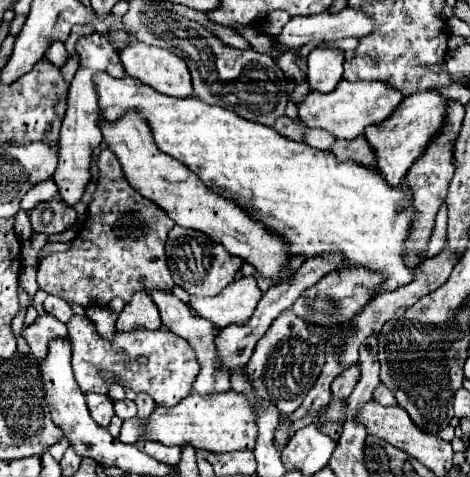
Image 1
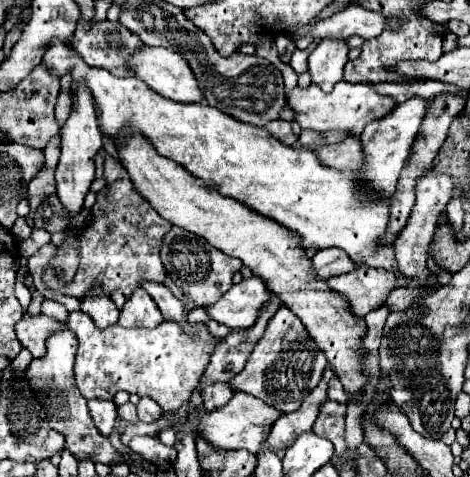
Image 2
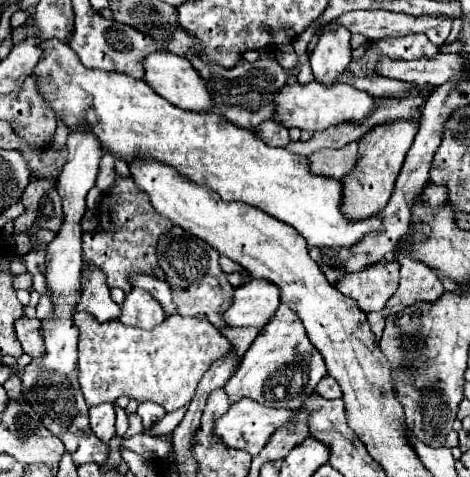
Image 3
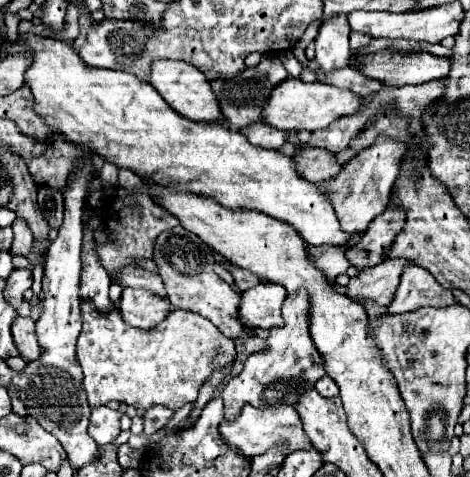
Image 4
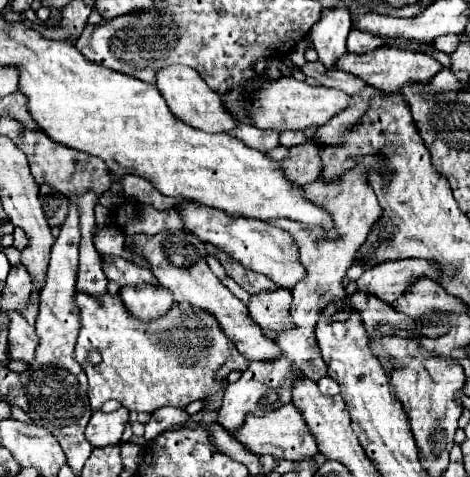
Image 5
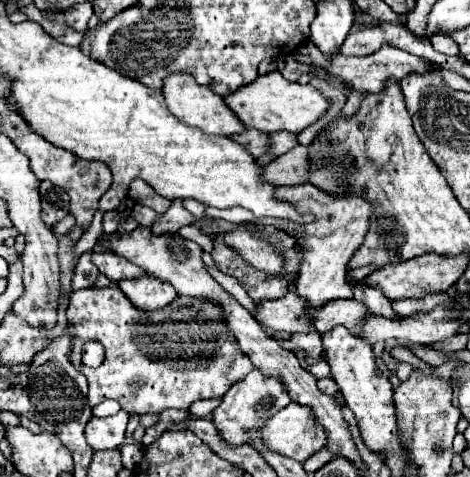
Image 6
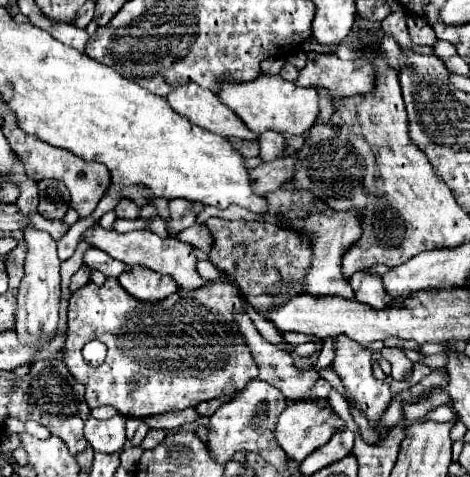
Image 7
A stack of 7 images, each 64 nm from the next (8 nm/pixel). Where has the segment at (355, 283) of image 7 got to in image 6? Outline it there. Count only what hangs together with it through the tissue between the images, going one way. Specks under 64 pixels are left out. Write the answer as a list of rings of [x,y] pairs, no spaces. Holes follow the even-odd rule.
[[[358,284],[354,288],[354,300],[362,302],[368,308],[368,312],[374,316],[394,318],[394,310],[392,310],[390,300],[382,292],[376,292],[374,288],[364,288],[362,284]]]

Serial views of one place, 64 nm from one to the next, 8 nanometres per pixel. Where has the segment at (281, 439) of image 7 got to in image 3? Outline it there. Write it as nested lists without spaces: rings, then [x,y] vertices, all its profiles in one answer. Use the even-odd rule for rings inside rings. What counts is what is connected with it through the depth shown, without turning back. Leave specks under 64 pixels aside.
[[[242,398],[238,402],[234,402],[228,412],[224,416],[220,416],[214,424],[214,436],[218,436],[228,448],[238,448],[238,450],[246,450],[248,454],[256,456],[264,444],[268,442],[268,436],[272,436],[272,432],[280,426],[286,424],[292,418],[290,410],[278,410],[278,408],[266,408],[262,404],[258,404],[256,400],[250,398]]]

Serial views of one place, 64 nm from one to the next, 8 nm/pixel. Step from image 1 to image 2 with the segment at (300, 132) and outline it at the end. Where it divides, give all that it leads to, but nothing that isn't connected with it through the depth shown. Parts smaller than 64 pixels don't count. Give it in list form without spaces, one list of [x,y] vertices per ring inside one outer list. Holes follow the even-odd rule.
[[[278,118],[278,120],[274,120],[272,124],[266,124],[264,126],[268,132],[272,132],[272,136],[276,136],[278,140],[282,140],[282,144],[296,144],[298,142],[298,136],[292,132],[292,126],[290,126],[290,122],[286,122],[286,120],[282,120],[282,118]]]

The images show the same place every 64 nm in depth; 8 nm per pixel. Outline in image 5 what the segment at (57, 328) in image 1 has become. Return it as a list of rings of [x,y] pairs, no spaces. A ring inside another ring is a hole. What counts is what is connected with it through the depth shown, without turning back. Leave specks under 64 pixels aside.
[[[8,312],[10,326],[8,326],[8,340],[12,344],[12,356],[10,360],[22,360],[26,364],[32,364],[36,358],[36,346],[38,336],[32,324],[26,322],[26,318],[18,312]]]

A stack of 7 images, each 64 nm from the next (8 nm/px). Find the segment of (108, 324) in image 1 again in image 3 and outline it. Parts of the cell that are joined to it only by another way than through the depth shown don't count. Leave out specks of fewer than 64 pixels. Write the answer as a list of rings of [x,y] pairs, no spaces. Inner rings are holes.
[[[92,268],[92,272],[88,272],[88,280],[84,280],[82,298],[76,308],[92,314],[102,324],[110,322],[110,320],[118,320],[118,316],[120,316],[120,306],[116,302],[112,302],[108,286],[104,284],[104,274],[96,272],[96,268]]]

